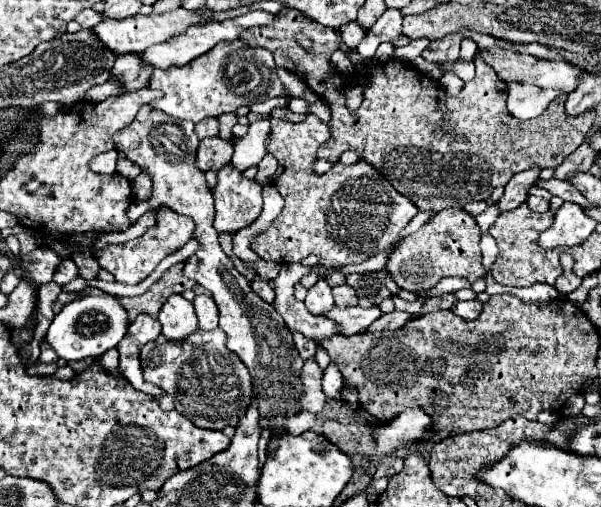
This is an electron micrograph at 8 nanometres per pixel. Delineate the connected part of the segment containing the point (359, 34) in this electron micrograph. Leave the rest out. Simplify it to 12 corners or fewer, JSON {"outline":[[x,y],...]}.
{"outline":[[357,23],[341,27],[341,37],[347,49],[355,49],[365,37],[365,29]]}

